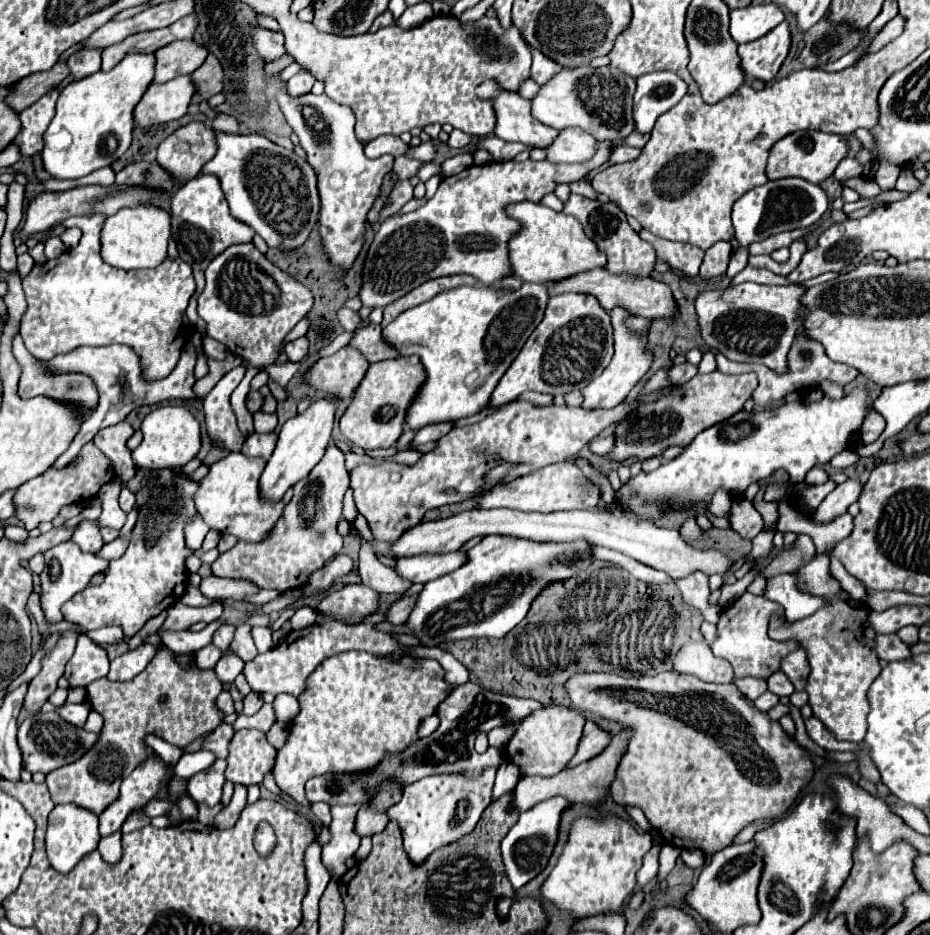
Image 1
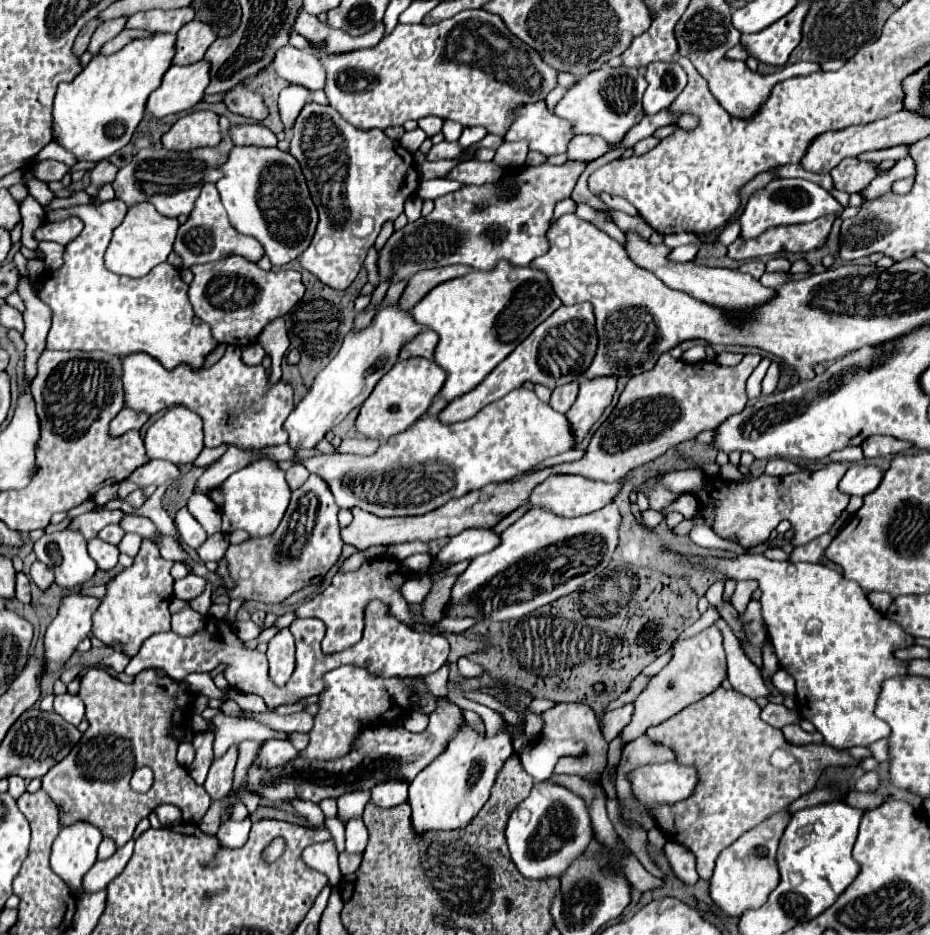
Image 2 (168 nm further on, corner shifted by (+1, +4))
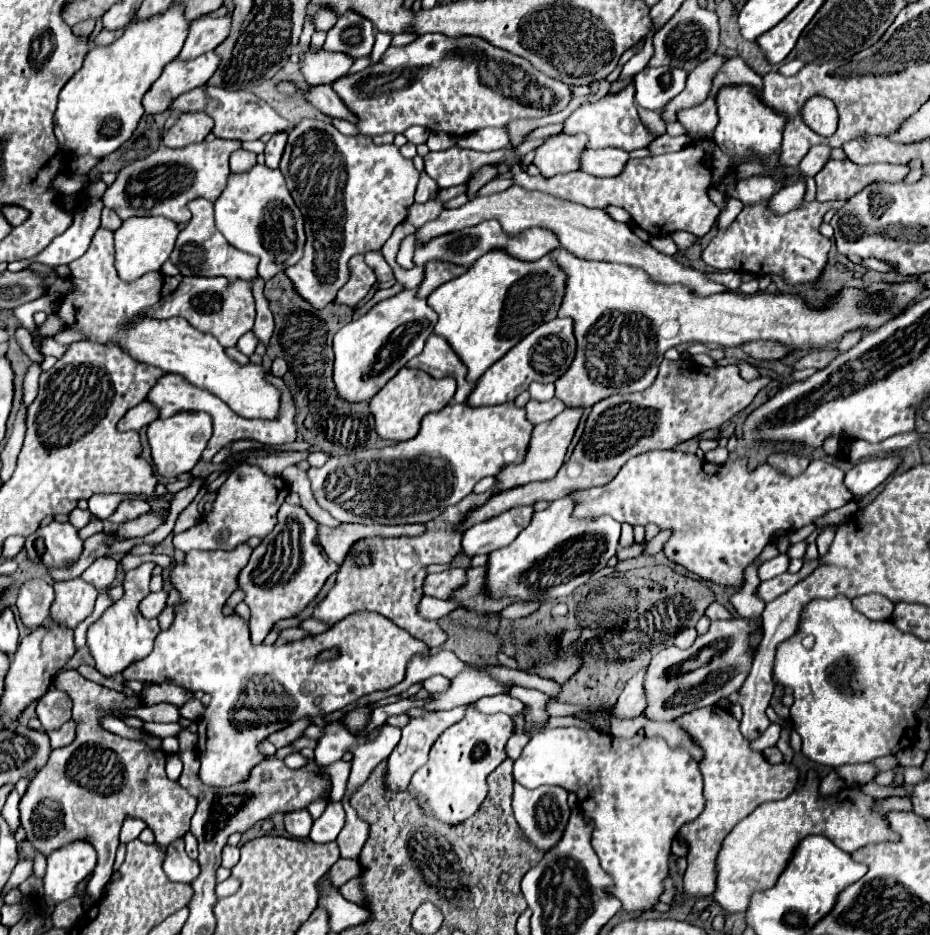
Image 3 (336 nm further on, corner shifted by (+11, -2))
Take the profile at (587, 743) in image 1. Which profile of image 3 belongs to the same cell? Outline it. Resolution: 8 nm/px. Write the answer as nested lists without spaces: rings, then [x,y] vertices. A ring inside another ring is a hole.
[[[644,668],[642,672],[638,672],[638,674],[624,686],[624,690],[622,690],[622,694],[620,694],[616,706],[612,708],[612,714],[614,714],[616,718],[620,718],[620,720],[636,718],[636,716],[640,716],[640,714],[644,712],[644,706],[646,706],[646,700],[644,700],[644,686],[642,686],[642,682],[644,682],[644,672],[646,672],[646,668]]]

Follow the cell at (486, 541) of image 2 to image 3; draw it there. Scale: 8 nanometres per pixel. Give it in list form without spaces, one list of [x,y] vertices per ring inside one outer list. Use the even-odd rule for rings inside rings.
[[[522,506],[512,508],[500,516],[494,516],[494,520],[474,524],[462,536],[462,554],[488,554],[496,548],[508,546],[520,534],[520,530],[524,530],[530,524],[532,514],[532,506]]]

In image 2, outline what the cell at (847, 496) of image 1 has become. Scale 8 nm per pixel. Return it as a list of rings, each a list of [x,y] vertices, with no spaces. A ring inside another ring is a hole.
[[[852,466],[840,480],[840,490],[852,496],[866,496],[880,486],[882,470],[878,466]]]

